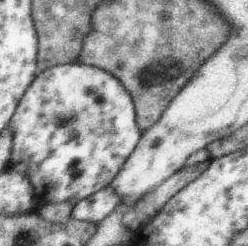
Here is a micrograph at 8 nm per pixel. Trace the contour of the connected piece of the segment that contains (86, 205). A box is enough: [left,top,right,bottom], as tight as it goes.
[72,185,121,224]

